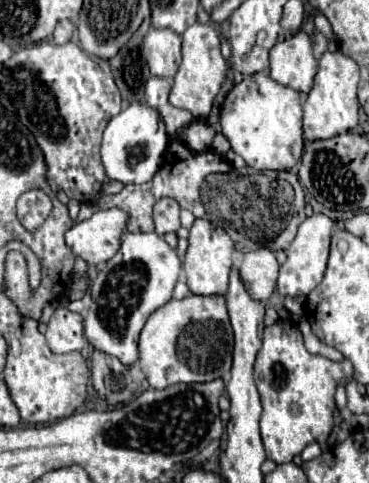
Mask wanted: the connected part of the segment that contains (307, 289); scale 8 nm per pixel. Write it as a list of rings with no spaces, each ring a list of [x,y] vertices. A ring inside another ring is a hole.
[[[321,213],[313,215],[313,217],[307,217],[301,223],[301,227],[297,231],[297,237],[285,249],[287,261],[279,269],[277,291],[283,297],[307,297],[321,283],[321,277],[325,275],[325,269],[327,269],[331,231],[333,231],[333,221],[327,215],[321,215]]]

